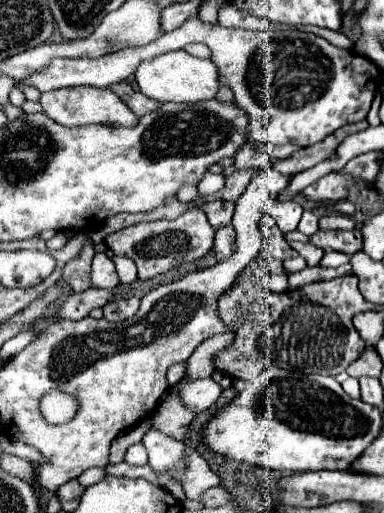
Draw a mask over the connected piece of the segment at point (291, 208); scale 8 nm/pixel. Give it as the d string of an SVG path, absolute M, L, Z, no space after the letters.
M276 198L270 214L276 218L278 222L278 228L282 228L282 232L292 232L296 230L298 222L300 222L300 216L302 216L302 204L294 202L294 200L288 200L288 202L282 202Z

